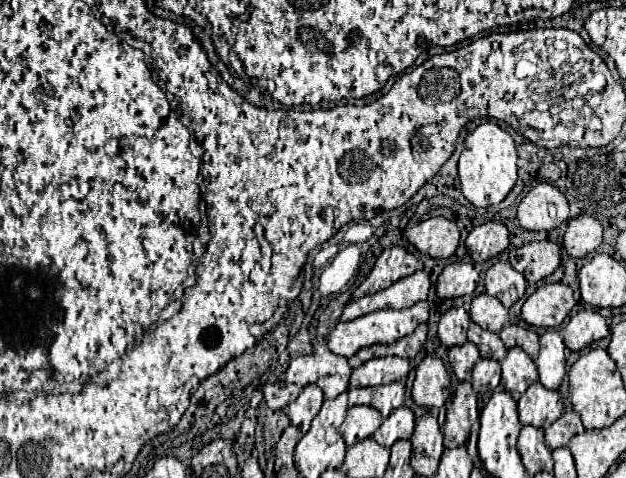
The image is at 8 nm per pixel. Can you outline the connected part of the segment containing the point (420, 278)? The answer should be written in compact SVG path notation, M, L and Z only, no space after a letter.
M418 270L412 276L406 276L376 294L368 294L358 300L352 300L344 308L340 320L342 322L354 320L358 316L364 316L382 308L394 308L394 310L410 308L416 302L426 300L428 290L430 290L430 274L426 270Z

